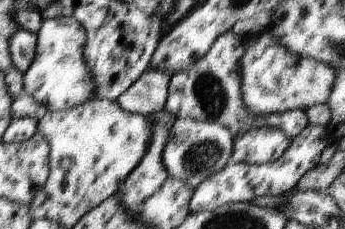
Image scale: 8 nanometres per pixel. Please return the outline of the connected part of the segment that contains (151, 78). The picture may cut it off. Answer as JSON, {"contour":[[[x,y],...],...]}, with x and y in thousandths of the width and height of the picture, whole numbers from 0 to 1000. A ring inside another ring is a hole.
{"contour":[[[455,297],[409,323],[409,336],[339,428],[336,450],[374,493],[435,507],[467,489],[487,424],[487,367],[499,336],[490,314]]]}

